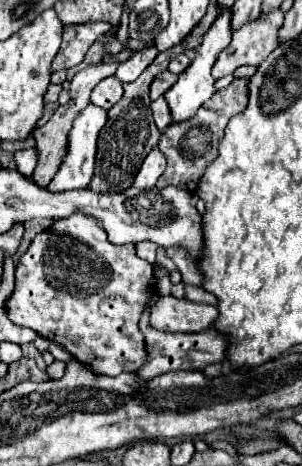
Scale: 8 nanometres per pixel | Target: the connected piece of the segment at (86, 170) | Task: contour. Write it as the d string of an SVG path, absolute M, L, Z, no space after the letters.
M88 104L76 118L72 124L72 130L68 132L68 148L66 148L66 158L62 158L62 164L58 168L58 172L54 174L54 178L50 180L50 184L46 186L46 190L50 192L64 192L64 190L88 190L88 184L92 180L94 174L94 156L96 156L96 142L98 142L98 134L102 130L102 126L106 124L106 110Z

